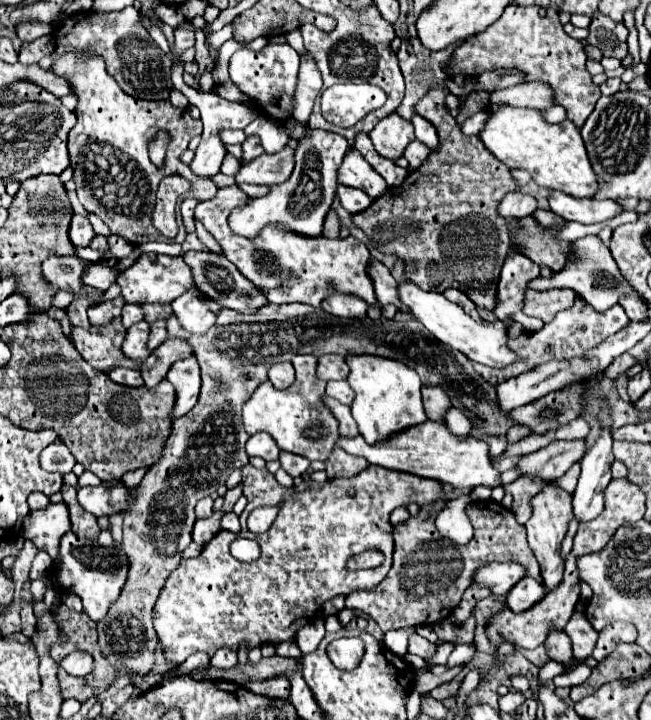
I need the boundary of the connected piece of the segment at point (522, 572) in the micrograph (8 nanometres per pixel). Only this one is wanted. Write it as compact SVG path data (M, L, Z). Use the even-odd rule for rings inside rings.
M506 561L506 563L490 563L478 569L474 583L486 585L494 595L504 597L510 591L510 587L514 587L514 583L518 583L518 579L524 577L526 577L526 569L520 563Z

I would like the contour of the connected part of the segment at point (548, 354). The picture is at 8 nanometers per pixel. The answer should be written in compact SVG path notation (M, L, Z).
M576 297L574 305L570 309L560 311L554 317L554 321L544 325L540 331L530 333L530 335L520 335L520 337L510 341L510 347L522 357L522 361L514 363L514 367L510 365L506 369L490 369L490 367L484 367L480 363L472 363L472 365L486 381L496 385L496 383L502 383L502 381L506 381L506 379L510 379L514 375L524 373L524 369L532 369L538 363L546 363L548 359L568 359L572 355L580 355L580 353L584 353L584 351L588 351L592 347L598 347L608 335L614 335L616 331L626 327L628 321L630 319L628 319L628 315L624 313L624 309L620 305L614 305L604 315L600 315L586 301L582 301L582 297Z

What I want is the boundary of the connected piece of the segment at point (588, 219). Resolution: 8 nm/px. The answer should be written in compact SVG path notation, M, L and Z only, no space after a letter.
M550 191L548 195L550 211L564 217L566 221L580 221L580 223L602 223L622 211L618 203L612 199L598 201L598 199L576 199L562 191Z

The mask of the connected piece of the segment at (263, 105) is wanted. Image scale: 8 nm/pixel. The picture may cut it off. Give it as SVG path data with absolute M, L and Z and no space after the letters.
M268 43L260 51L238 49L230 59L230 79L238 85L240 91L244 91L250 99L258 103L264 115L282 123L290 123L294 119L292 113L294 113L294 87L298 63L300 57L290 45Z

